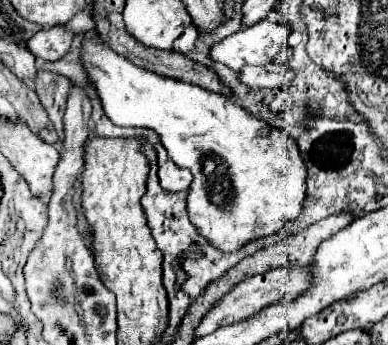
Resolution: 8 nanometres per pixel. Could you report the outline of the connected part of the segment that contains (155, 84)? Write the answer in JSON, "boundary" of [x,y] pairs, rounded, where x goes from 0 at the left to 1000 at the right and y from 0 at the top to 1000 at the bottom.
{"boundary":[[[247,90],[216,96],[211,177],[232,212],[242,252],[258,270],[273,333],[294,362],[309,368],[345,362],[402,380],[443,467],[469,490],[490,490],[500,525],[485,554],[485,629],[546,716],[572,733],[603,733],[655,693],[711,681],[732,664],[737,646],[758,641],[784,612],[794,496],[773,455],[763,409],[742,386],[660,345],[634,316],[567,270],[459,229],[418,223],[340,188],[325,165],[294,154],[263,119],[237,125],[242,101]]]}

